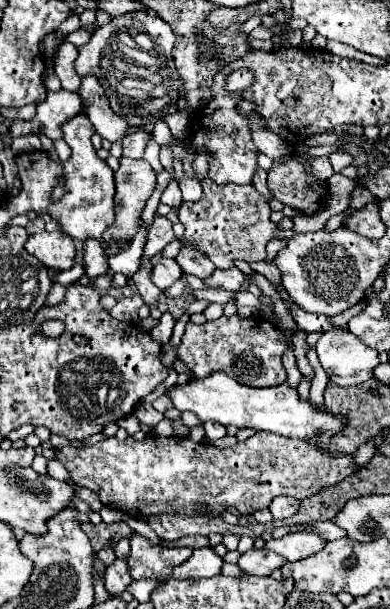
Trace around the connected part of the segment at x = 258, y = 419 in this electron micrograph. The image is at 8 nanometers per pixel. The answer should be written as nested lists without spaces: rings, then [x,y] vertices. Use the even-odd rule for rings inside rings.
[[[210,373],[206,379],[190,379],[188,383],[174,385],[168,391],[168,397],[172,399],[174,407],[180,411],[192,411],[198,415],[202,423],[214,421],[224,427],[236,425],[240,429],[252,427],[260,431],[270,431],[282,437],[296,437],[308,441],[314,433],[320,433],[320,443],[328,443],[334,433],[338,433],[344,425],[340,417],[334,417],[326,413],[324,409],[316,411],[310,401],[300,401],[298,391],[288,387],[286,383],[276,387],[248,387],[226,373]]]

